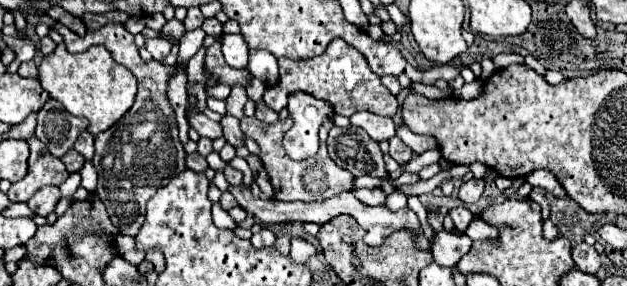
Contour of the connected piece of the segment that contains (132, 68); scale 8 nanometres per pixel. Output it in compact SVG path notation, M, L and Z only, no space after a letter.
M107 22L103 28L87 32L85 36L77 36L69 28L65 28L63 24L57 24L55 30L63 34L63 40L65 40L69 52L83 52L83 50L87 50L91 46L105 46L113 54L113 60L119 62L119 64L123 64L135 76L135 80L137 80L139 92L137 92L133 108L117 124L113 124L109 130L105 130L105 132L101 132L101 134L95 136L95 160L93 160L93 166L95 166L95 170L99 174L99 184L97 184L97 190L95 190L97 196L105 204L105 208L109 212L109 218L117 226L117 230L121 234L127 234L127 236L135 238L137 232L139 232L139 228L145 222L145 204L147 204L147 200L161 186L165 186L173 176L179 176L181 172L185 172L185 156L187 154L185 154L183 144L181 144L181 140L177 136L175 114L173 114L173 110L171 110L171 106L167 102L167 80L175 72L175 66L163 66L157 60L155 62L141 60L139 48L133 42L133 34L129 34L123 24Z

